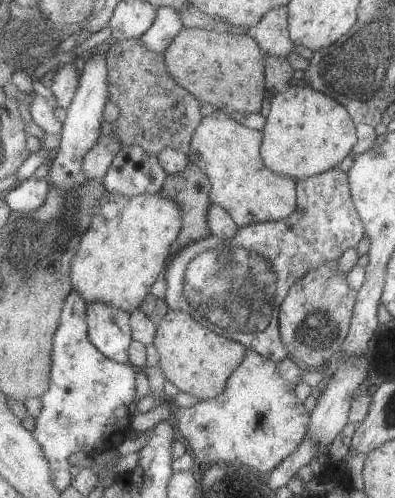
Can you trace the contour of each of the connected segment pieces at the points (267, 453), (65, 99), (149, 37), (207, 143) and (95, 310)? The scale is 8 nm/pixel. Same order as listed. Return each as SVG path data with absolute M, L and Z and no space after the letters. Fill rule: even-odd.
M248 350L244 362L241 362L241 366L229 380L225 393L215 399L200 401L190 408L179 407L175 426L189 443L201 468L225 463L256 470L262 477L266 477L284 462L285 458L289 458L308 436L312 416L311 412L307 412L304 401L295 394L303 372L304 366L292 357L275 362Z
M73 60L63 67L59 67L54 74L52 92L58 100L58 105L64 109L69 109L77 95L81 70L81 61Z
M160 7L155 25L141 36L141 40L153 52L165 54L184 29L179 11L172 7Z
M218 109L202 120L192 139L191 153L188 157L190 163L199 166L209 176L212 183L210 195L212 204L223 206L240 228L267 221L285 220L291 217L299 206L297 181L269 170L262 158L261 144L263 144L263 132L243 126L227 112Z
M105 302L88 304L89 335L93 344L113 361L130 363L130 347L133 345L131 315L121 308Z

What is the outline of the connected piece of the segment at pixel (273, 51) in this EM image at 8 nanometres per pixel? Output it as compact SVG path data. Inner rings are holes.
M281 6L265 14L257 27L247 30L247 33L257 40L266 56L285 57L295 52L295 44L290 38L289 8Z

